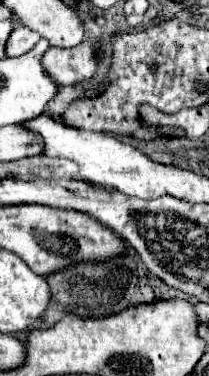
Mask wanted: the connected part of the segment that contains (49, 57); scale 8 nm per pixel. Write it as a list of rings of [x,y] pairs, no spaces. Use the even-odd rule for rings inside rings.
[[[96,38],[84,40],[76,48],[48,48],[44,54],[44,70],[64,86],[78,86],[84,80],[92,80],[96,74]]]

